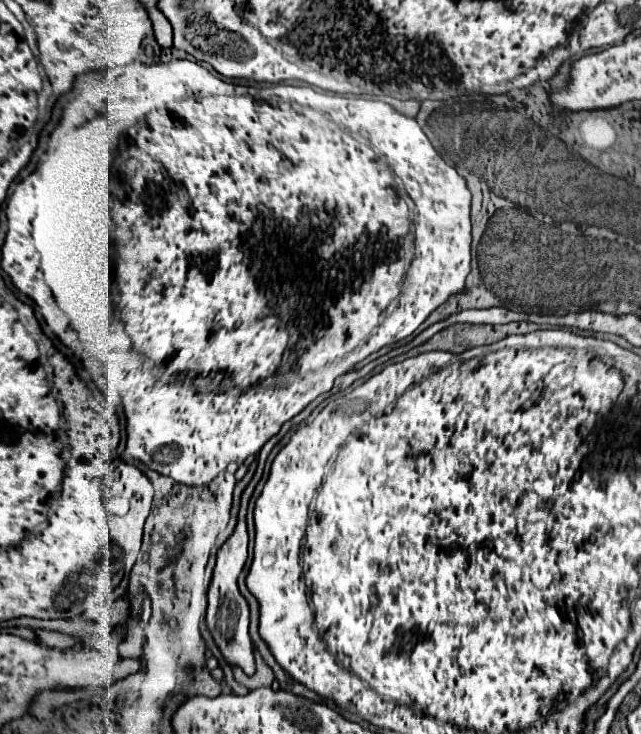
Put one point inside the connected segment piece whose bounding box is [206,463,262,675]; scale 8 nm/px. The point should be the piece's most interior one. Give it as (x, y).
(228, 616)

